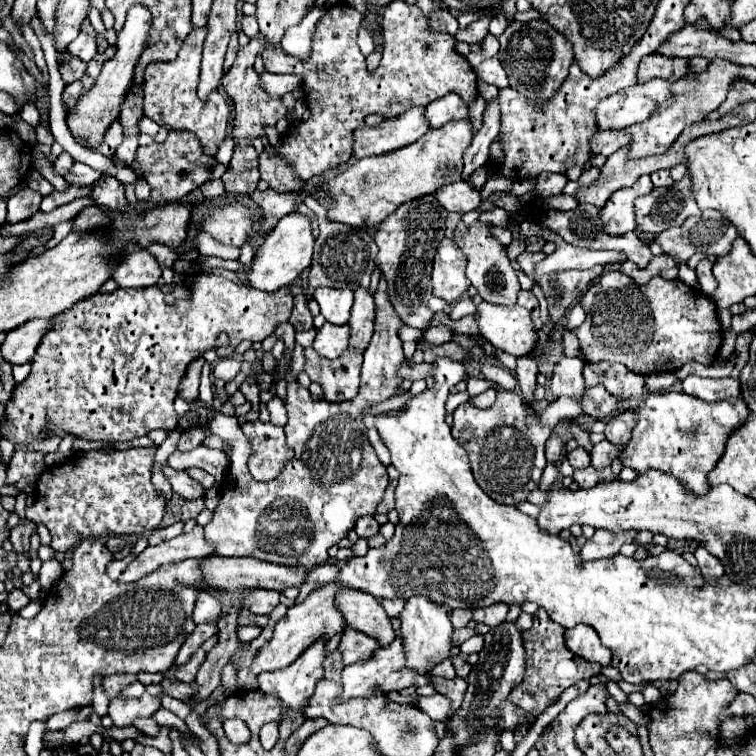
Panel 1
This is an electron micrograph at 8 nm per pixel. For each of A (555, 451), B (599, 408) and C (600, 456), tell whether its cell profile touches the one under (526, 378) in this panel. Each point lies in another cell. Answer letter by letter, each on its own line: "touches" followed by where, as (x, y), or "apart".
A: apart
B: apart
C: apart

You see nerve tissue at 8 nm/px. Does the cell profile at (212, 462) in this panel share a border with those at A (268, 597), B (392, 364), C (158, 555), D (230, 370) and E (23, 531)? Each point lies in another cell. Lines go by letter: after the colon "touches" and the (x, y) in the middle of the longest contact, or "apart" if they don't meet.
A: apart
B: touches (227, 468)
C: apart
D: apart
E: apart

